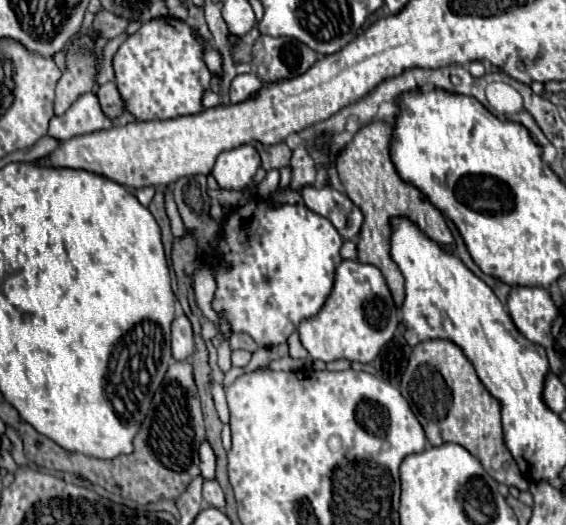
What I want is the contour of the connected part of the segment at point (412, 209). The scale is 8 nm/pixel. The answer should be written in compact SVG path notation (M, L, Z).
M371 123L361 127L353 141L349 145L345 145L343 157L339 157L339 179L347 191L347 197L363 211L365 215L365 223L363 229L359 233L359 243L357 243L357 251L359 251L359 261L361 263L369 263L375 265L393 295L393 301L397 307L403 305L405 299L405 279L401 277L401 271L397 267L397 263L391 259L391 219L393 217L407 217L413 225L417 225L429 239L433 239L435 243L439 243L443 249L455 249L455 241L451 237L451 231L443 219L443 215L409 183L405 183L391 159L389 159L389 141L391 141L391 127L385 123Z

